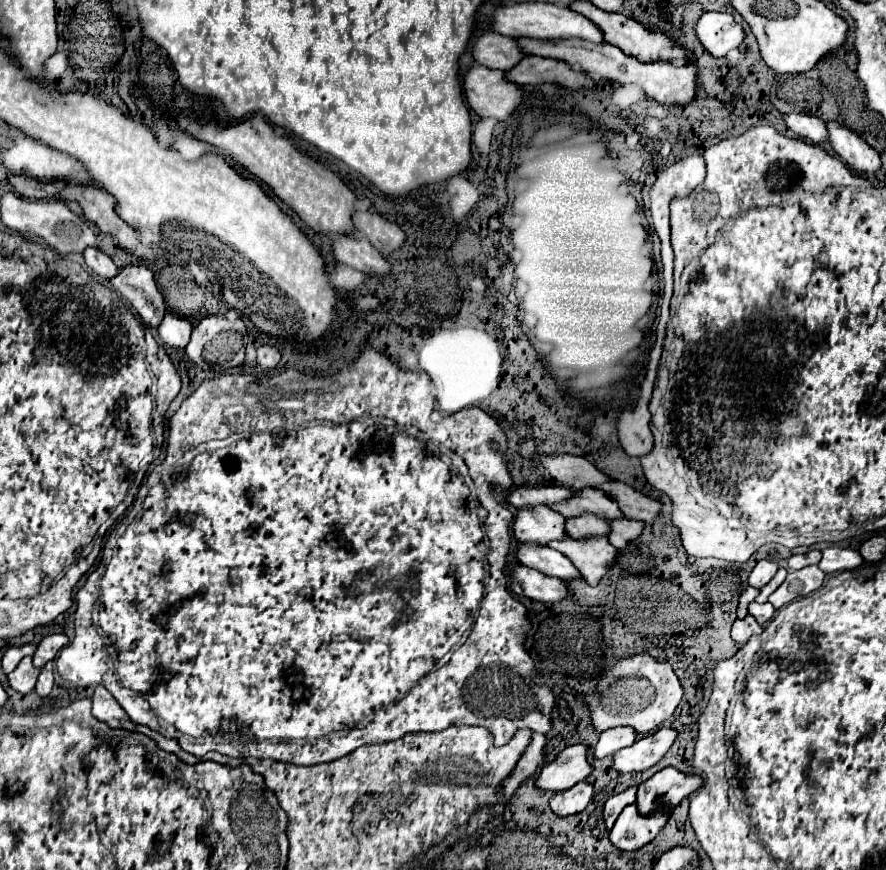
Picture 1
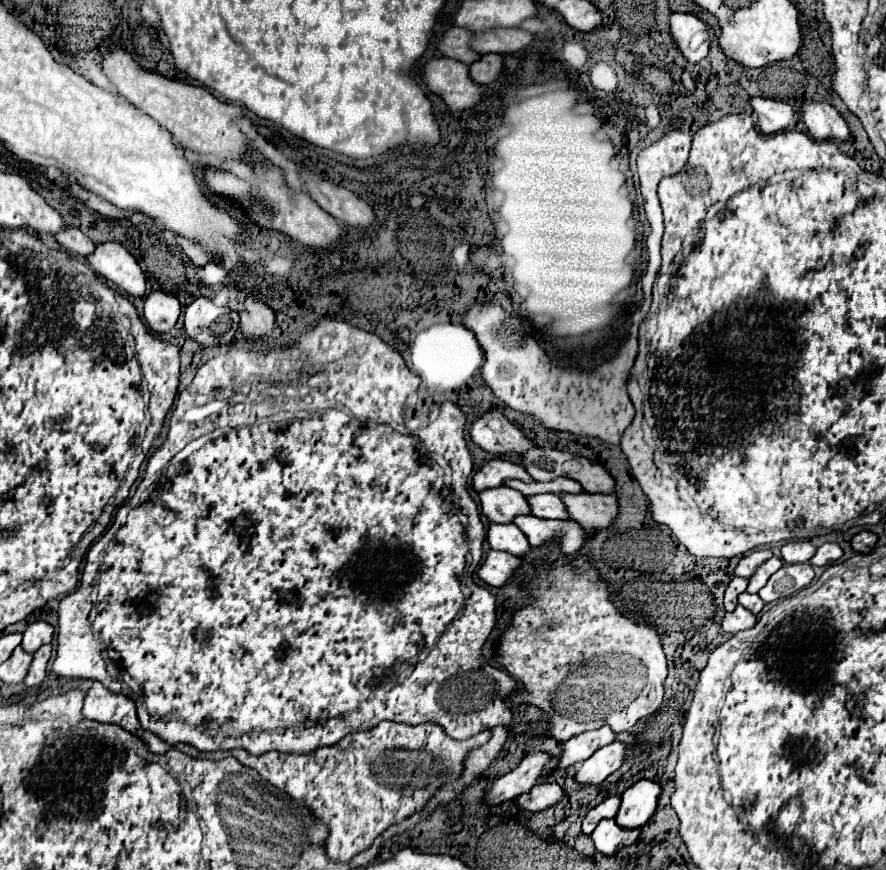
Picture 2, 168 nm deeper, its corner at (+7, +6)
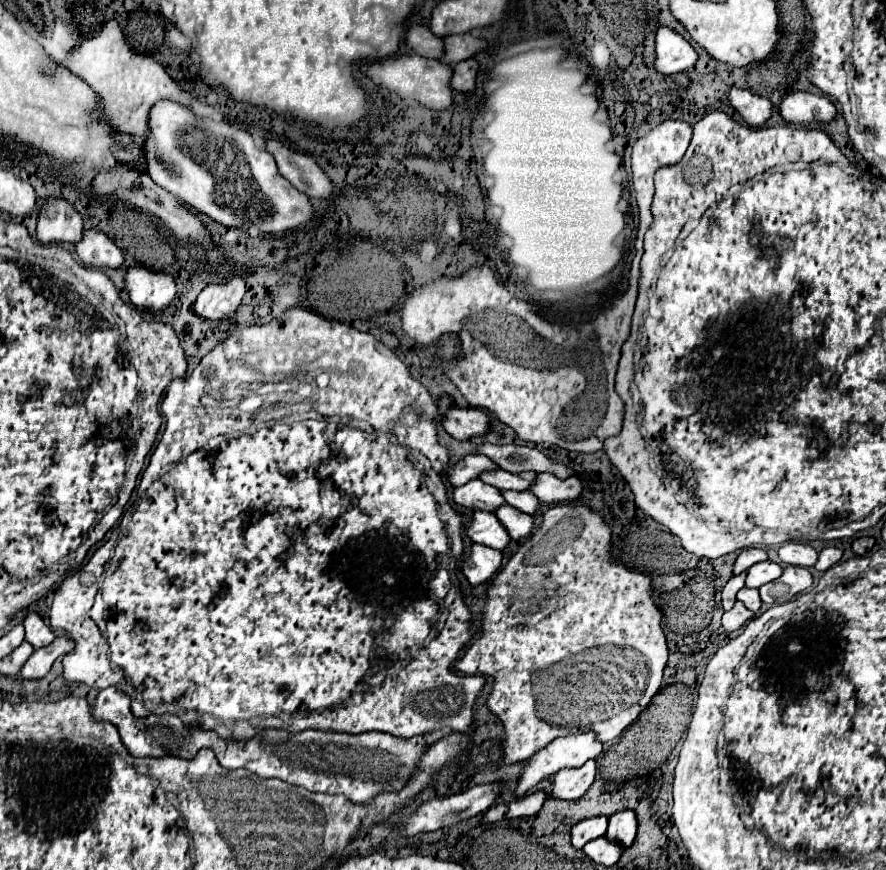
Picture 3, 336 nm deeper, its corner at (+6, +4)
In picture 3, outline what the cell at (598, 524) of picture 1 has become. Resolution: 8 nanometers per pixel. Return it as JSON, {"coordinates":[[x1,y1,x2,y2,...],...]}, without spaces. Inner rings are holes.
{"coordinates":[[503,492,507,504,523,510,525,514,535,514,541,508,541,500,533,492]]}

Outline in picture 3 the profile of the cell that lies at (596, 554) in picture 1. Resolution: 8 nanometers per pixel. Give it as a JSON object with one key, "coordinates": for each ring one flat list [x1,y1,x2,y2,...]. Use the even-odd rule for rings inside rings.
{"coordinates":[[509,504,501,506,501,510,497,510,495,516,501,520,501,524,505,524,507,532,513,540,529,538,533,532,533,518,521,510,515,510]]}

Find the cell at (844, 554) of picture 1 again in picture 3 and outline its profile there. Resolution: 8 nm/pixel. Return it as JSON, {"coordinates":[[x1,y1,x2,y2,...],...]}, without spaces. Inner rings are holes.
{"coordinates":[[823,548,823,550,819,552,819,560,817,560,815,568,821,570,821,572,825,572,825,570,829,570,833,564,837,564,837,562,841,560,841,556,843,556,843,550,839,550,839,548]]}

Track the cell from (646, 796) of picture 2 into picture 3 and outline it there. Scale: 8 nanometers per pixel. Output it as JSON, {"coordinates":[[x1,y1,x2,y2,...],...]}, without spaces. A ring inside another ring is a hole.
{"coordinates":[[619,810,613,816,609,816,609,828,607,828,607,838,621,842,625,848,629,848,635,840,637,834,637,814,635,810]]}

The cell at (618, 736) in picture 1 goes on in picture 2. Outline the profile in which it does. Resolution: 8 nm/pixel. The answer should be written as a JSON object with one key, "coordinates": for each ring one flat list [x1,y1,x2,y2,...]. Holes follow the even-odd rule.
{"coordinates":[[608,726,576,734,570,740,562,742,562,754,558,760,558,768,568,768,580,760,590,758,598,748,608,746,614,740,616,740,616,734]]}

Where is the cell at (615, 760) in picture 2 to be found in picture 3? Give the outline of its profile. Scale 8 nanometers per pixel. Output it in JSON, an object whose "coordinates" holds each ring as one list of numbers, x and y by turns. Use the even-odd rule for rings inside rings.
{"coordinates":[[589,760,581,768,561,770,555,774,551,796,561,800,577,800,591,788,591,784,595,782,595,774,597,774,597,760]]}

